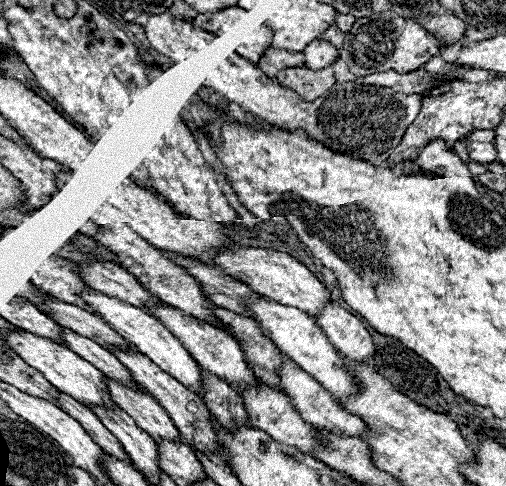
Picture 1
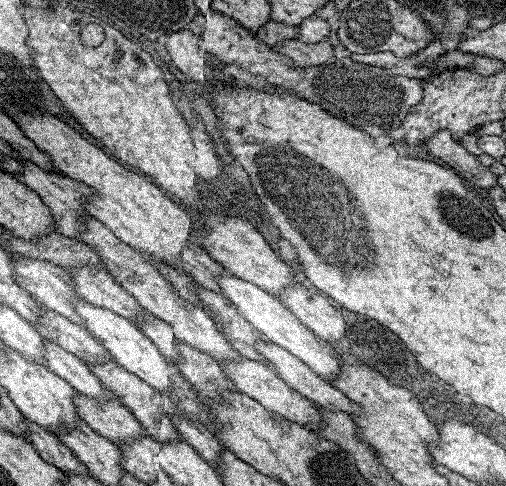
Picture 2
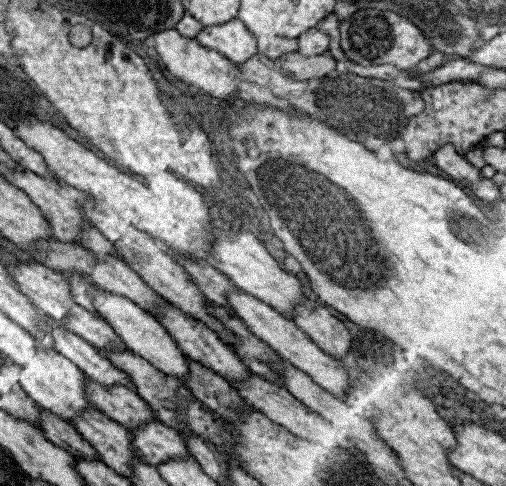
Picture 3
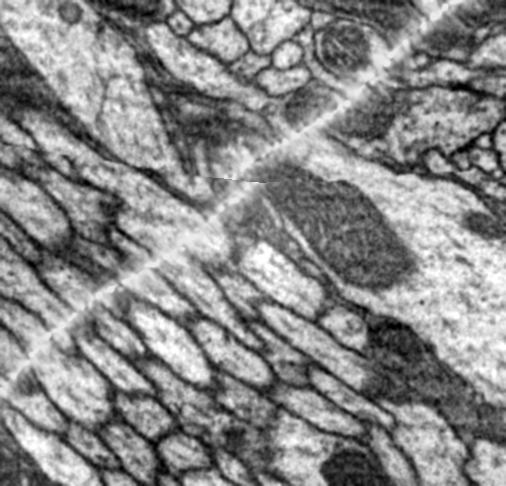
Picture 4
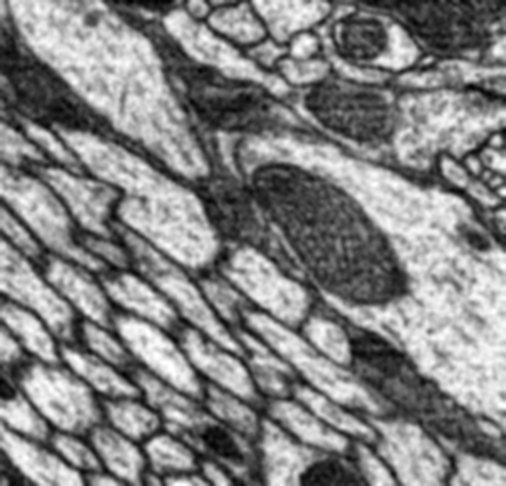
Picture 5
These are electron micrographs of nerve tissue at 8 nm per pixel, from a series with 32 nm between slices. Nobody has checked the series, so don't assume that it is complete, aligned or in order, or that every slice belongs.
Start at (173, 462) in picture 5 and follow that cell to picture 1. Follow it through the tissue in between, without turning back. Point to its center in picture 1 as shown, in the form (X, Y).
(182, 465)

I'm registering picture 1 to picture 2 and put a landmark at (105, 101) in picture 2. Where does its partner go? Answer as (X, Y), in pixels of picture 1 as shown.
(80, 77)

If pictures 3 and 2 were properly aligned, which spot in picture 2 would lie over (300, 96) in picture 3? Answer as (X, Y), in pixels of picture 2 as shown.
(298, 84)

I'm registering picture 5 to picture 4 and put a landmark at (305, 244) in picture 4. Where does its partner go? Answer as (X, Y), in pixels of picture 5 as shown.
(287, 246)

